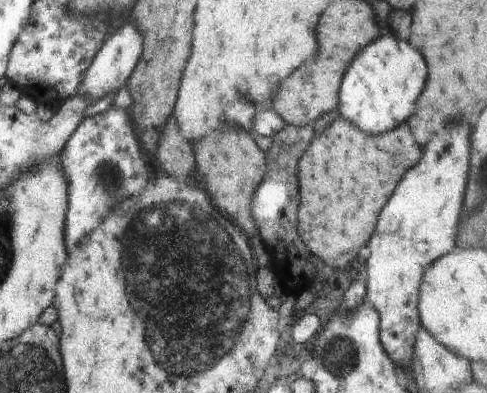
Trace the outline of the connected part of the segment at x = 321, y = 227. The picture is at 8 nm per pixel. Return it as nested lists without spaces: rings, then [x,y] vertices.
[[[336,118],[326,130],[313,136],[308,150],[302,156],[302,162],[298,162],[299,178],[299,206],[297,232],[305,246],[313,256],[320,258],[325,266],[334,269],[345,268],[356,261],[360,248],[368,243],[374,234],[378,214],[382,207],[392,196],[400,179],[416,166],[422,158],[423,149],[414,140],[410,125],[402,122],[390,130],[378,136],[366,134],[352,126],[352,122],[344,118]]]

